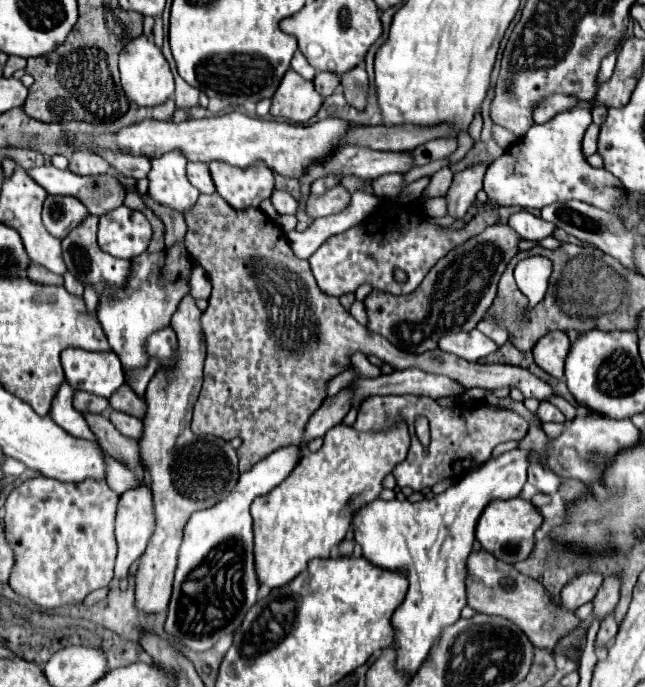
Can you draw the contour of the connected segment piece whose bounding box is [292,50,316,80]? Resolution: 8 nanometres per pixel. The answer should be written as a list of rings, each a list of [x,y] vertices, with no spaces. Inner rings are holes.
[[[298,50],[296,54],[294,54],[294,58],[292,58],[292,68],[300,74],[300,76],[304,76],[306,80],[314,80],[314,76],[316,76],[316,70],[308,64],[308,60],[304,58],[304,54]]]

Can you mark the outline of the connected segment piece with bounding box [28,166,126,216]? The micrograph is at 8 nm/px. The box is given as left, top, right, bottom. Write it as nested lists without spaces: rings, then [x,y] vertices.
[[[40,166],[28,170],[32,180],[40,184],[48,194],[54,196],[74,196],[80,198],[90,214],[102,216],[112,208],[122,206],[124,188],[122,184],[110,176],[78,176],[70,170],[58,170],[54,166]]]

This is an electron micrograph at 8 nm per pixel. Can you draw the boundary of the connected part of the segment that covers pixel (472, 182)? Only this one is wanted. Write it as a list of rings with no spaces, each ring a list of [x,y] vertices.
[[[476,164],[472,168],[466,168],[464,172],[454,174],[454,182],[448,190],[446,204],[448,204],[448,214],[456,220],[464,218],[468,208],[474,204],[476,194],[482,190],[482,178],[486,172],[486,164]]]

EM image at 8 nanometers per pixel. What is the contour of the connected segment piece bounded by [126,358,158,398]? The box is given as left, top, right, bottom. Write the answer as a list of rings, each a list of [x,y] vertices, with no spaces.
[[[152,358],[148,366],[132,370],[132,372],[130,372],[130,376],[126,376],[128,384],[132,384],[132,390],[134,390],[140,398],[144,398],[144,392],[146,392],[148,383],[156,373],[157,369],[158,361],[155,358]]]

